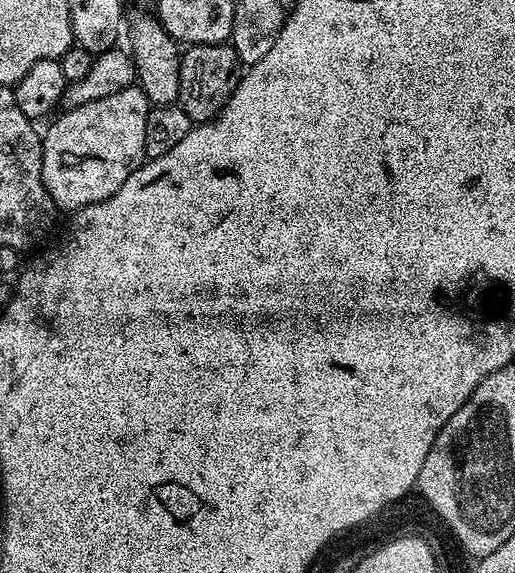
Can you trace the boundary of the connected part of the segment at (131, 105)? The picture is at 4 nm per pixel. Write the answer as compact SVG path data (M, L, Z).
M132 85L121 89L121 93L112 93L110 97L101 97L101 101L89 101L80 107L73 107L64 110L63 116L52 125L48 131L42 136L43 140L43 184L45 189L49 189L49 197L53 197L56 208L67 210L67 213L74 213L81 207L88 207L94 203L105 201L109 197L113 197L113 193L117 193L117 189L121 189L121 185L125 185L125 177L129 177L129 173L136 171L140 165L145 162L145 121L147 115L152 109L152 104L148 103L145 93L138 85Z

